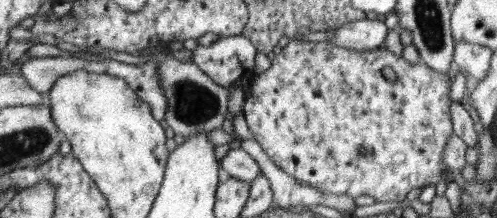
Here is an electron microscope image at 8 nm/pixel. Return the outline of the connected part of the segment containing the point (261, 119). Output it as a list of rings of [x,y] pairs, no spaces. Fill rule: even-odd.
[[[290,39],[285,41],[276,51],[270,68],[255,75],[251,81],[250,97],[245,98],[243,114],[250,132],[254,139],[262,146],[266,155],[274,163],[282,168],[288,175],[299,182],[308,184],[325,194],[350,196],[352,198],[360,195],[370,195],[376,201],[398,201],[406,199],[412,189],[418,187],[428,187],[436,185],[442,179],[448,179],[451,169],[442,162],[442,151],[446,147],[446,142],[453,133],[453,123],[451,120],[450,105],[454,102],[450,100],[450,86],[452,79],[450,74],[444,74],[428,67],[424,62],[409,63],[406,59],[396,56],[394,52],[386,49],[376,48],[371,50],[354,50],[340,45],[332,45],[327,42],[306,42],[303,40]],[[384,67],[391,67],[396,73],[396,80],[390,82],[382,74]]]

